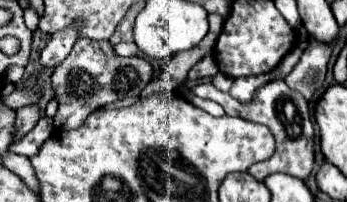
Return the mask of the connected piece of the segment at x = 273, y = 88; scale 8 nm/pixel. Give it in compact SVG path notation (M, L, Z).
M271 80L265 86L261 86L255 96L249 102L239 102L233 96L217 90L213 84L197 84L193 88L193 94L199 98L207 98L213 100L217 104L223 106L223 110L229 116L241 116L249 122L257 122L267 126L277 142L275 154L269 160L257 162L249 168L249 174L257 180L265 180L269 174L273 172L285 172L297 178L307 178L313 172L315 166L315 130L313 130L313 122L311 122L311 114L309 114L309 106L307 102L301 98L301 94L289 90L289 86L285 86L285 80Z

